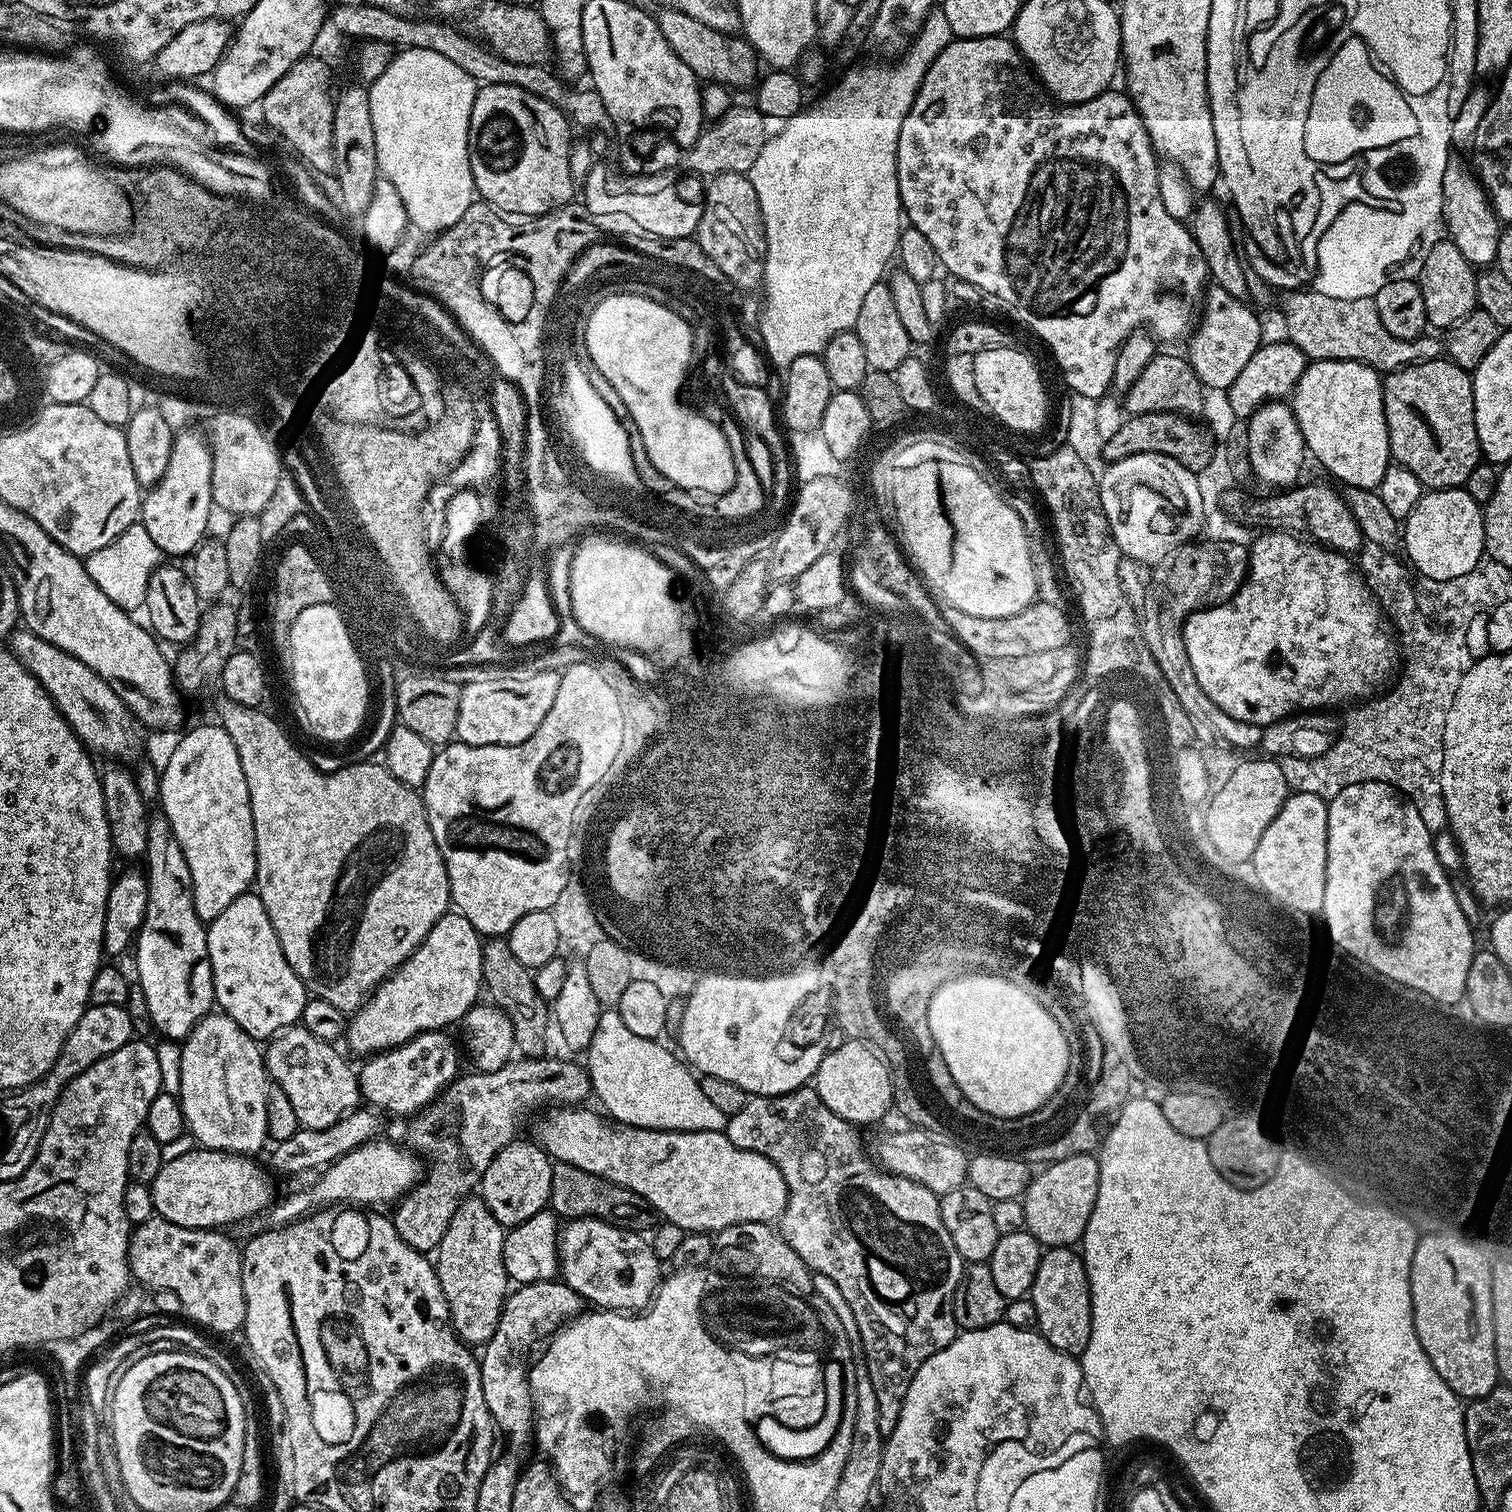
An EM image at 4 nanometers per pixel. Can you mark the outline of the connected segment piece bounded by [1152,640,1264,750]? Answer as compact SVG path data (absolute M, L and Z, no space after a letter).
M1163 640L1157 643L1152 648L1152 654L1157 664L1155 667L1157 671L1164 674L1174 690L1174 694L1180 700L1182 708L1192 720L1197 741L1201 745L1223 742L1236 750L1240 750L1243 744L1248 745L1250 750L1257 749L1264 739L1263 727L1259 724L1246 724L1241 720L1230 718L1220 707L1215 706L1210 698L1206 697L1205 691L1198 685L1198 680L1193 674L1193 667L1190 666L1189 659L1186 658L1184 643L1176 645L1176 641L1166 642Z

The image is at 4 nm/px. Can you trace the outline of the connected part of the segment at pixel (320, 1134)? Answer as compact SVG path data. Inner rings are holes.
M371 1106L357 1107L356 1111L349 1112L334 1126L326 1126L322 1130L313 1128L299 1128L290 1138L275 1141L276 1149L272 1152L272 1164L270 1168L273 1173L281 1172L284 1176L296 1176L299 1172L308 1172L311 1168L323 1169L332 1164L339 1156L346 1155L351 1148L357 1144L363 1144L365 1140L371 1140L377 1135L380 1128L381 1113Z

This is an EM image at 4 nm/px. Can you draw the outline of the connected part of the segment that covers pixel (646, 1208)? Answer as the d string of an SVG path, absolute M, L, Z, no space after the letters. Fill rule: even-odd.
M559 1162L552 1165L550 1178L550 1208L560 1218L591 1218L617 1224L619 1228L629 1228L632 1232L643 1233L644 1228L651 1229L654 1224L654 1209L634 1190L618 1186L598 1174L578 1170L572 1164Z

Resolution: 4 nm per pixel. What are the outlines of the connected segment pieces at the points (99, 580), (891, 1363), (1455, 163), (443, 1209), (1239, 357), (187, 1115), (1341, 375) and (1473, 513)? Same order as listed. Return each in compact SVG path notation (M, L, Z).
M137 522L124 531L114 543L108 543L102 550L96 551L85 559L85 568L91 580L104 594L121 609L127 612L141 608L147 603L148 584L152 572L159 567L163 552L155 545L143 524Z
M812 1086L796 1088L793 1092L777 1096L752 1096L746 1102L746 1106L742 1106L742 1110L738 1110L738 1114L727 1117L726 1120L726 1134L730 1138L730 1142L734 1142L734 1146L738 1146L742 1150L750 1150L770 1158L770 1162L774 1162L774 1166L778 1166L778 1170L786 1182L788 1204L784 1207L784 1212L778 1221L778 1231L784 1237L784 1241L790 1246L794 1246L798 1258L802 1258L802 1262L806 1262L806 1266L812 1269L815 1275L830 1278L834 1282L834 1286L838 1286L838 1290L842 1290L842 1298L846 1298L846 1302L850 1302L854 1322L858 1322L860 1331L859 1347L864 1348L862 1358L868 1363L870 1382L874 1386L874 1394L880 1411L878 1430L880 1435L886 1438L894 1430L894 1426L898 1426L898 1414L902 1414L906 1390L910 1386L914 1374L918 1374L918 1366L922 1366L922 1362L926 1362L926 1358L930 1358L938 1350L950 1346L952 1339L958 1335L956 1319L952 1313L952 1299L966 1262L958 1254L958 1250L954 1250L954 1242L950 1239L950 1233L947 1232L946 1226L942 1222L940 1197L936 1193L926 1190L926 1186L922 1186L910 1178L885 1172L869 1157L868 1161L864 1157L863 1150L860 1149L860 1136L856 1132L859 1131L853 1125L849 1124L847 1120L838 1118L838 1114L834 1114L824 1105L822 1098L818 1098L815 1087Z
M1456 158L1449 159L1442 174L1442 224L1448 227L1447 239L1452 240L1458 250L1462 250L1462 258L1466 258L1466 262L1474 266L1492 266L1496 263L1498 234L1502 224L1492 209L1488 193L1480 184L1480 177L1465 164Z
M520 1058L515 1061L516 1068L505 1066L497 1072L465 1071L427 1108L411 1117L407 1143L426 1161L426 1171L390 1216L392 1225L411 1248L435 1253L450 1218L454 1218L454 1210L477 1187L492 1159L517 1139L516 1120L530 1115L539 1104L580 1106L587 1101L584 1099L592 1092L587 1071L568 1060L548 1059Z
M1215 286L1205 291L1203 308L1204 317L1201 318L1200 325L1197 326L1196 333L1188 344L1186 359L1192 365L1194 374L1198 374L1205 389L1226 390L1234 382L1234 378L1242 374L1246 362L1250 362L1250 358L1254 358L1254 354L1260 349L1262 343L1260 320L1255 316L1256 312L1241 297L1226 294L1226 290Z
M216 1010L207 1016L203 1016L201 1020L196 1023L196 1027L192 1029L192 1033L187 1036L187 1038L183 1041L181 1047L181 1090L178 1095L178 1099L180 1101L180 1105L182 1106L182 1110L184 1111L184 1120L186 1123L187 1131L192 1132L192 1136L196 1139L195 1143L199 1145L201 1148L213 1148L214 1150L218 1150L219 1152L235 1152L237 1154L256 1154L256 1151L259 1150L260 1147L263 1146L264 1143L269 1143L270 1137L268 1135L268 1123L266 1122L266 1090L268 1089L270 1083L270 1077L266 1069L264 1069L264 1053L262 1051L261 1045L254 1039L250 1034L246 1034L246 1030L242 1030L242 1026L238 1026L238 1022L234 1022L231 1020L229 1016L225 1016L223 1012Z
M1314 360L1298 378L1290 403L1302 430L1305 449L1322 464L1329 477L1333 476L1333 481L1341 480L1344 486L1379 489L1382 474L1386 474L1390 463L1381 373L1357 360Z
M1463 487L1438 488L1425 491L1423 498L1410 510L1410 514L1402 522L1402 549L1408 554L1407 561L1416 566L1428 580L1443 582L1459 578L1464 574L1470 574L1472 570L1479 567L1485 559L1484 551L1484 514L1482 505L1474 502L1470 494Z

